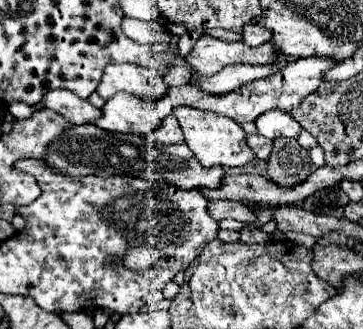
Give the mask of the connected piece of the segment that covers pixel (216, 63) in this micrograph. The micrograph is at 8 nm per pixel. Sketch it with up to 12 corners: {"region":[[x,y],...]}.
{"region":[[202,36],[186,62],[200,76],[228,64],[270,66],[278,46]]}

